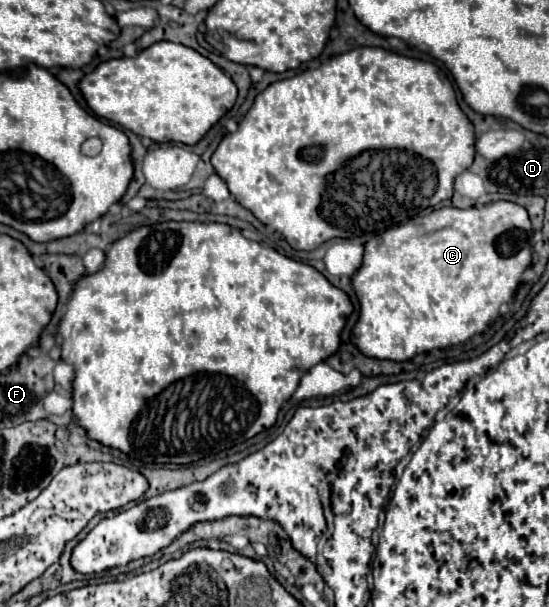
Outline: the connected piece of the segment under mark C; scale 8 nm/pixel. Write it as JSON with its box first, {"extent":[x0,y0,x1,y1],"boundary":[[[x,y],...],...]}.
{"extent":[352,201,532,361],"boundary":[[[496,201],[496,203],[488,203],[484,207],[470,207],[470,209],[456,209],[456,207],[442,207],[432,211],[426,217],[418,217],[416,223],[408,221],[400,227],[392,227],[376,237],[372,237],[366,245],[364,245],[364,261],[362,267],[358,269],[358,273],[352,277],[352,285],[354,291],[360,299],[360,321],[354,327],[354,343],[358,345],[358,349],[366,355],[366,357],[376,357],[376,359],[390,359],[390,361],[410,361],[420,353],[428,353],[432,349],[446,349],[464,341],[470,341],[472,337],[480,335],[490,323],[494,323],[500,315],[500,305],[508,303],[516,289],[520,287],[520,279],[522,273],[532,265],[532,225],[528,219],[528,211],[518,205],[518,203],[510,203],[510,201]]]}

